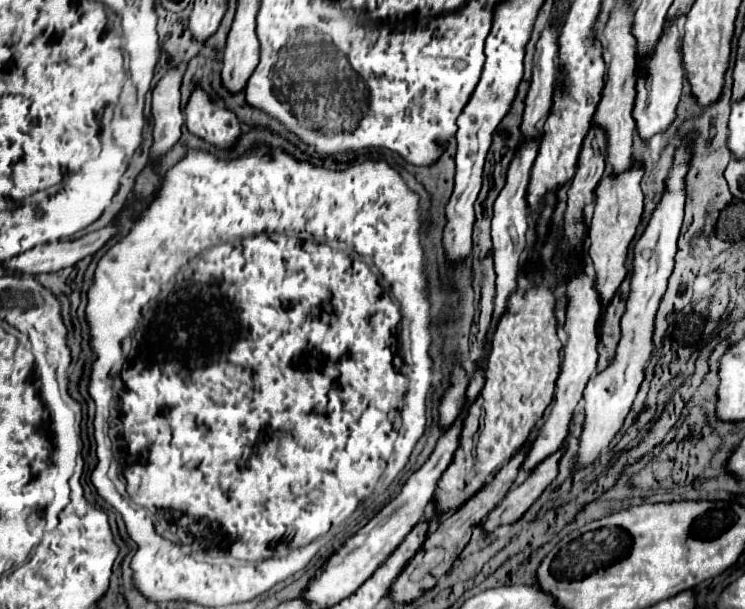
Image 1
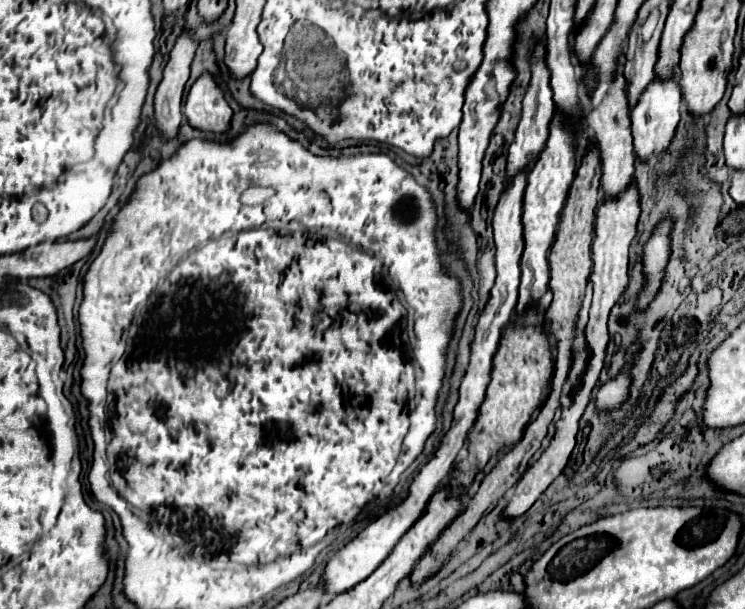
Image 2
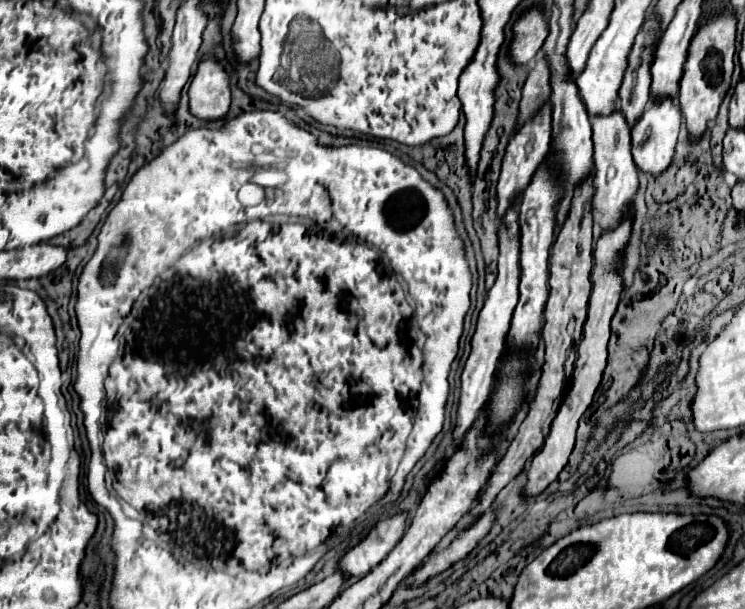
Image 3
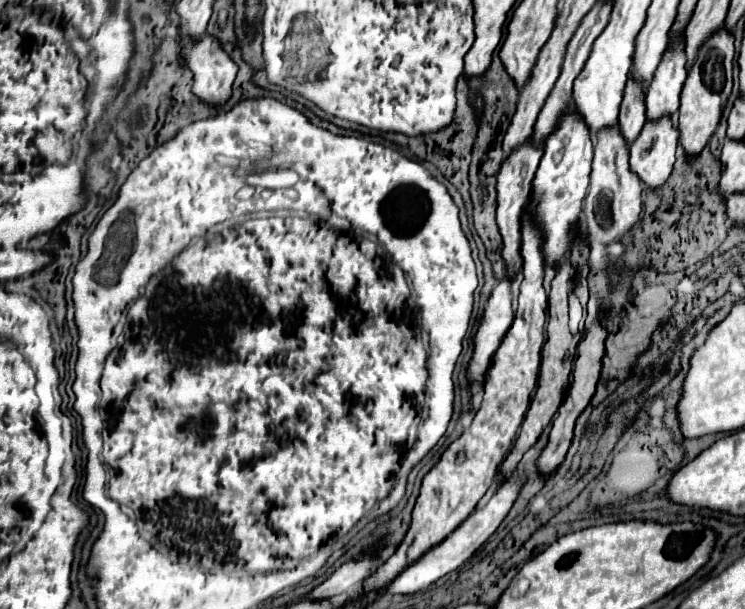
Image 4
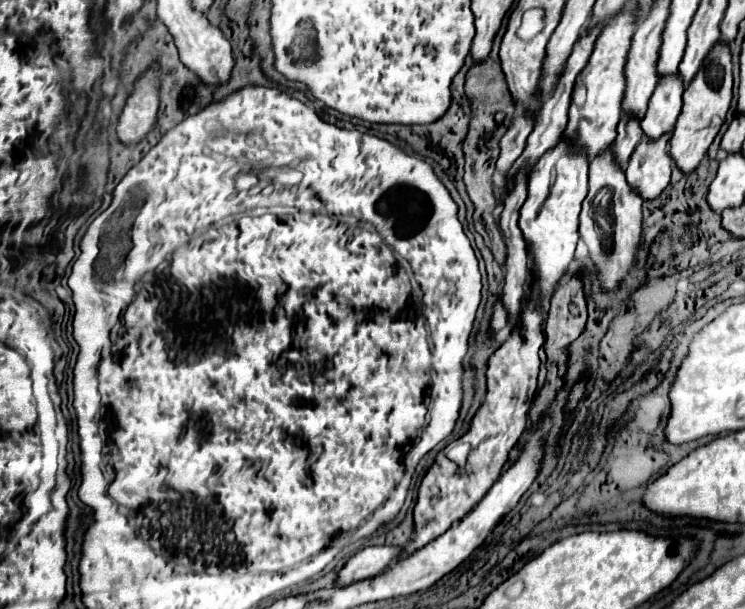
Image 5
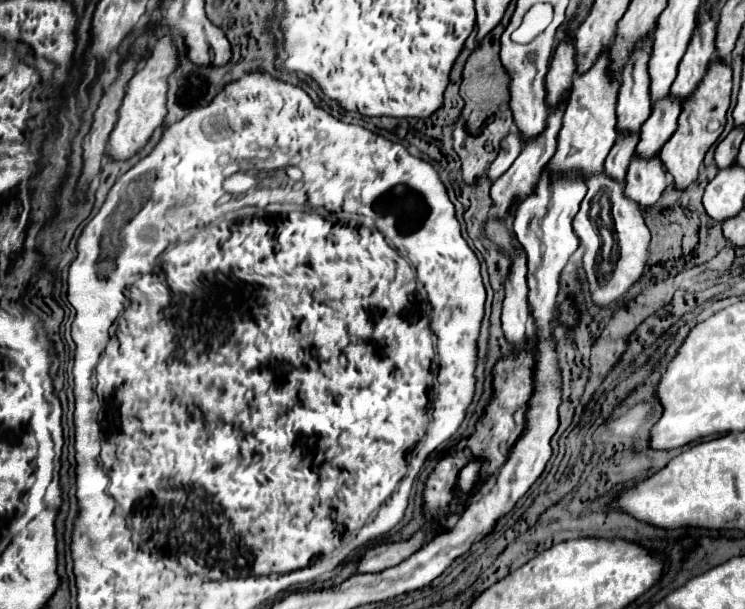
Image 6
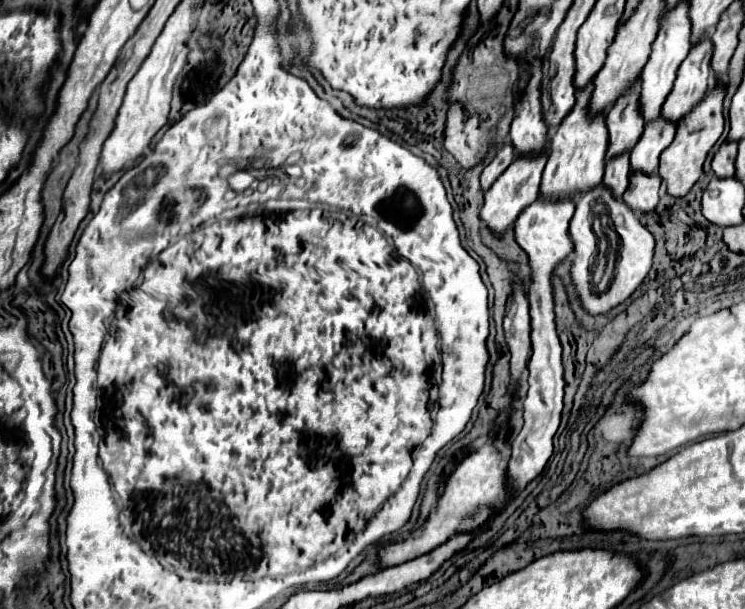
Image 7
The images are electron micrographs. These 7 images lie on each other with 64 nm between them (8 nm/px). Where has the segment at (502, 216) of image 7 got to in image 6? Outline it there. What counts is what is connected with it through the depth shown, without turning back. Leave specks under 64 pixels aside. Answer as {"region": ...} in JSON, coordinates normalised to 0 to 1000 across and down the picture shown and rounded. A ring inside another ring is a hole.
{"region":[[[760,167],[752,171],[752,177],[738,177],[738,184],[736,184],[736,210],[730,210],[730,217],[725,217],[725,223],[719,223],[719,230],[709,230],[709,236],[703,236],[703,246],[693,259],[693,269],[687,269],[687,276],[682,276],[682,282],[677,282],[677,289],[671,289],[663,299],[658,319],[660,319],[663,335],[671,342],[671,348],[668,348],[671,358],[677,358],[679,348],[685,345],[687,325],[695,322],[698,332],[701,332],[717,312],[728,276],[741,259],[741,250],[746,250],[746,220],[752,217],[752,204],[754,204],[754,194],[757,194],[757,177],[760,177]]]}

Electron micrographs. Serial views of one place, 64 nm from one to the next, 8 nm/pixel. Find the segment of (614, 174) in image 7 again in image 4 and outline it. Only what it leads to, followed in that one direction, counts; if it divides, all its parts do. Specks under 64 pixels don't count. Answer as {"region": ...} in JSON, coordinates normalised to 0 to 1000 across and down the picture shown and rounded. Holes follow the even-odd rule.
{"region":[[[846,122],[843,138],[838,144],[838,164],[832,171],[832,190],[830,190],[835,223],[843,233],[848,233],[859,220],[859,210],[867,197],[864,158],[867,151],[859,151],[859,138],[854,138],[854,131],[848,131],[848,122]]]}

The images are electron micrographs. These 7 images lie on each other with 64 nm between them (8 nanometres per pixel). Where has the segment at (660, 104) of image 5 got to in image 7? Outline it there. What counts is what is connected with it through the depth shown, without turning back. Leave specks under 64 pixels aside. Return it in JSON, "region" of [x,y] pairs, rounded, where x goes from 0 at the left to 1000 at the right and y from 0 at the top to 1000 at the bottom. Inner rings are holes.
{"region":[[[886,190],[875,197],[875,204],[864,207],[864,220],[859,223],[854,243],[846,250],[846,273],[848,279],[859,279],[864,286],[872,286],[883,276],[883,256],[886,250],[902,233],[907,220],[907,210],[902,204],[891,204]]]}

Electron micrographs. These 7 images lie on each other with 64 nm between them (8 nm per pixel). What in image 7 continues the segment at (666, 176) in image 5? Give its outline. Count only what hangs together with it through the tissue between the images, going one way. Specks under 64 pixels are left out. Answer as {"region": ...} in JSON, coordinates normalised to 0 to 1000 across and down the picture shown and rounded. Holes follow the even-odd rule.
{"region":[[[878,282],[875,289],[846,289],[846,302],[838,315],[838,332],[848,342],[848,345],[862,345],[862,348],[872,348],[881,342],[886,322],[886,286]]]}

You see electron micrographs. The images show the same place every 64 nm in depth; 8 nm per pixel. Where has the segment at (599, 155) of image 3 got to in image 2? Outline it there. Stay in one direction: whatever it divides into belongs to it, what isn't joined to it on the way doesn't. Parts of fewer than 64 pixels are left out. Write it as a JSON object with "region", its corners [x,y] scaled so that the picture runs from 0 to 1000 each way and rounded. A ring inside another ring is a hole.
{"region":[[[835,112],[827,118],[827,125],[819,135],[816,151],[811,154],[808,167],[787,187],[787,204],[792,207],[792,217],[797,213],[800,236],[808,259],[808,315],[811,322],[835,315],[851,292],[851,240],[848,240],[848,200],[846,200],[846,177],[843,177],[843,158],[838,154],[838,122]]]}

